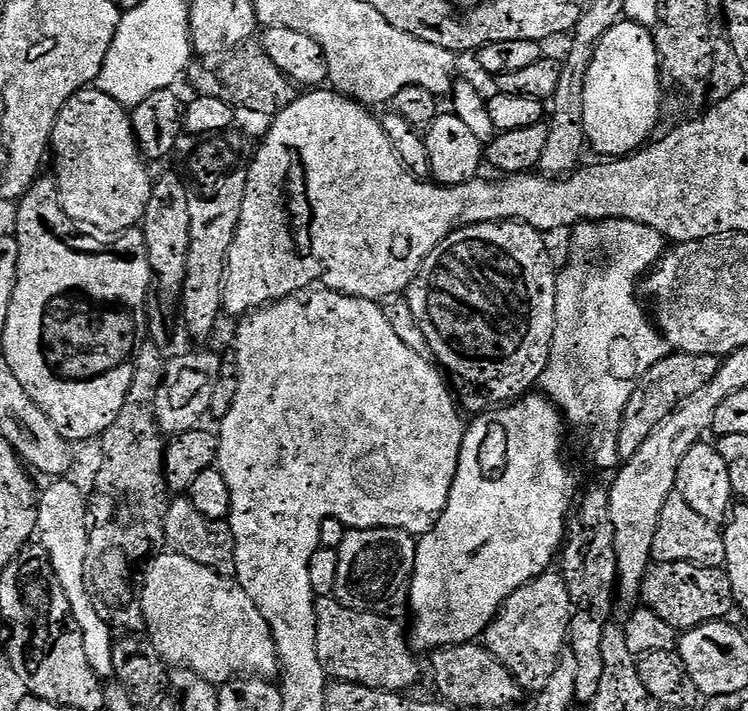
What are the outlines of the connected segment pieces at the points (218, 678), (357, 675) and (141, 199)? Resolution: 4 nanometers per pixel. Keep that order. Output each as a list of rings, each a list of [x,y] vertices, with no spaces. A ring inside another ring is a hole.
[[[173,554],[174,556],[160,556],[152,564],[152,569],[148,572],[148,577],[142,582],[142,605],[143,605],[143,621],[146,623],[147,635],[157,648],[161,658],[172,666],[183,666],[185,669],[197,672],[202,678],[206,678],[211,684],[223,686],[233,678],[272,678],[278,672],[278,653],[276,643],[272,637],[272,630],[266,618],[262,618],[262,614],[258,610],[258,606],[254,606],[254,602],[250,602],[250,594],[246,594],[246,590],[242,590],[239,584],[230,582],[229,577],[220,576],[214,569],[200,565],[198,562],[181,554]]]
[[[336,598],[317,599],[316,616],[318,659],[328,678],[401,694],[415,686],[417,653],[410,647],[409,637],[404,637],[399,619],[359,612]]]
[[[97,86],[75,92],[58,114],[50,152],[60,167],[54,173],[60,207],[72,221],[100,234],[124,232],[143,221],[154,180],[137,149],[128,108]]]

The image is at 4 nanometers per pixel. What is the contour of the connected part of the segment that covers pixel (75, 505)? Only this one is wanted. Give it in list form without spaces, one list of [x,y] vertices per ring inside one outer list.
[[[58,478],[51,484],[38,500],[37,505],[37,535],[39,545],[45,549],[51,560],[53,572],[58,582],[64,589],[67,601],[70,602],[71,613],[78,622],[80,633],[84,640],[84,649],[90,666],[95,674],[102,680],[111,679],[114,676],[113,650],[114,634],[111,626],[101,618],[94,607],[91,596],[87,592],[87,582],[84,580],[84,561],[90,553],[89,536],[90,502],[81,488],[68,480],[70,478]]]

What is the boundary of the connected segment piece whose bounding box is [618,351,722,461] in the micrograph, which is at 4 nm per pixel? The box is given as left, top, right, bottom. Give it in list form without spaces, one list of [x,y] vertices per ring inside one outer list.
[[[673,351],[657,365],[651,368],[646,378],[636,385],[636,392],[625,406],[624,417],[621,422],[621,432],[618,438],[618,454],[621,461],[630,459],[633,454],[650,438],[652,431],[664,421],[668,415],[685,404],[694,394],[702,391],[712,381],[714,374],[718,374],[721,357],[699,356]]]

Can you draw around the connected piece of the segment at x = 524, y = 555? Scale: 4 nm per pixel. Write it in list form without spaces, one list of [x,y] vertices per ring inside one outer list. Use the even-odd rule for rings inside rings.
[[[544,394],[521,396],[519,400],[511,404],[481,412],[473,420],[476,421],[473,424],[469,423],[464,430],[462,454],[458,458],[458,474],[454,478],[454,486],[450,490],[448,504],[440,513],[440,517],[436,519],[436,525],[425,536],[419,537],[416,546],[416,565],[412,575],[410,608],[411,611],[416,611],[416,640],[414,636],[414,644],[417,649],[450,648],[453,644],[467,644],[483,637],[486,629],[492,625],[492,619],[500,613],[500,607],[504,605],[506,598],[510,598],[510,594],[514,594],[514,590],[526,586],[531,580],[538,578],[543,572],[547,572],[553,567],[566,539],[566,517],[577,499],[576,476],[568,469],[568,464],[564,461],[566,421],[561,415],[561,411],[548,396]]]

